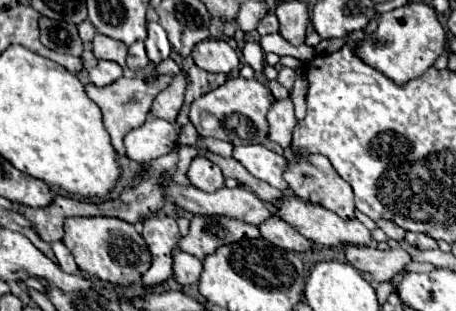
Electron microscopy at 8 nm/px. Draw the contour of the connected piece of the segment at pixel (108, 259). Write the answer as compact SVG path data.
M67 217L63 243L73 253L79 269L115 285L129 285L141 279L151 265L151 253L131 223L115 217Z

